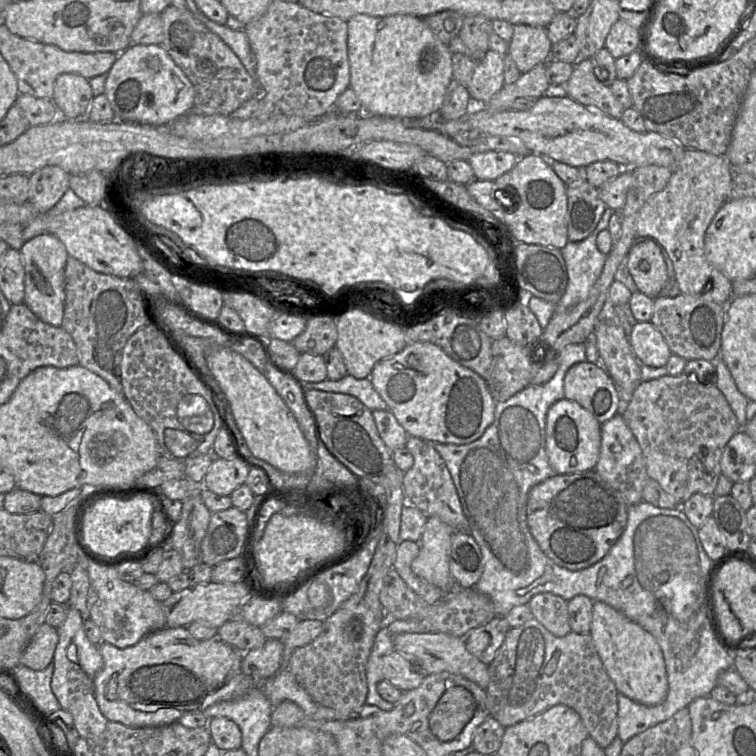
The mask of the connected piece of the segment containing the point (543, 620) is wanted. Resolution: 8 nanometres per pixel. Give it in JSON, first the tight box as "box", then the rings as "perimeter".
{"box":[529,592,571,637],"perimeter":[[[549,592],[533,596],[529,607],[534,618],[549,632],[564,637],[571,632],[568,613],[568,601]]]}

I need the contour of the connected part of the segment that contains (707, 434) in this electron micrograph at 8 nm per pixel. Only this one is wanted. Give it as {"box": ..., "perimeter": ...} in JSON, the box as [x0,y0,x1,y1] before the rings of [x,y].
{"box":[622,374,741,507],"perimeter":[[[686,374],[641,382],[622,417],[639,443],[648,477],[657,481],[678,507],[695,493],[714,495],[724,447],[741,429],[715,384],[702,384]]]}

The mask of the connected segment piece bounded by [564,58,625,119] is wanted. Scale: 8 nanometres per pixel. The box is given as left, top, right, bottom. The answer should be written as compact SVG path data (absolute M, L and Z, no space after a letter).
M579 58L573 65L573 72L564 86L564 94L587 108L600 109L612 118L621 119L625 109L610 87L596 77L593 59Z

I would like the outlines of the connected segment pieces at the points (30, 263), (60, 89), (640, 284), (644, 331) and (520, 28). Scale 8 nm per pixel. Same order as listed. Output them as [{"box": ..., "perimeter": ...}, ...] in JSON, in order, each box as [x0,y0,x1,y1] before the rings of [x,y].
[{"box":[19,233,68,327],"perimeter":[[[43,233],[28,241],[19,250],[24,270],[24,304],[43,322],[60,327],[65,306],[65,267],[68,258],[64,244],[54,235]]]},{"box":[52,73,94,119],"perimeter":[[[75,73],[59,75],[54,82],[52,100],[67,119],[85,118],[94,98],[88,79]]]},{"box":[628,239,667,297],"perimeter":[[[655,239],[633,244],[628,252],[628,269],[639,292],[659,297],[667,281],[667,267]]]},{"box":[628,322,672,367],"perimeter":[[[638,322],[628,336],[638,361],[649,367],[665,367],[672,355],[659,330],[649,322]]]},{"box":[508,24,552,74],"perimeter":[[[518,24],[513,26],[513,36],[508,43],[508,54],[521,74],[549,60],[552,43],[545,27]]]}]

